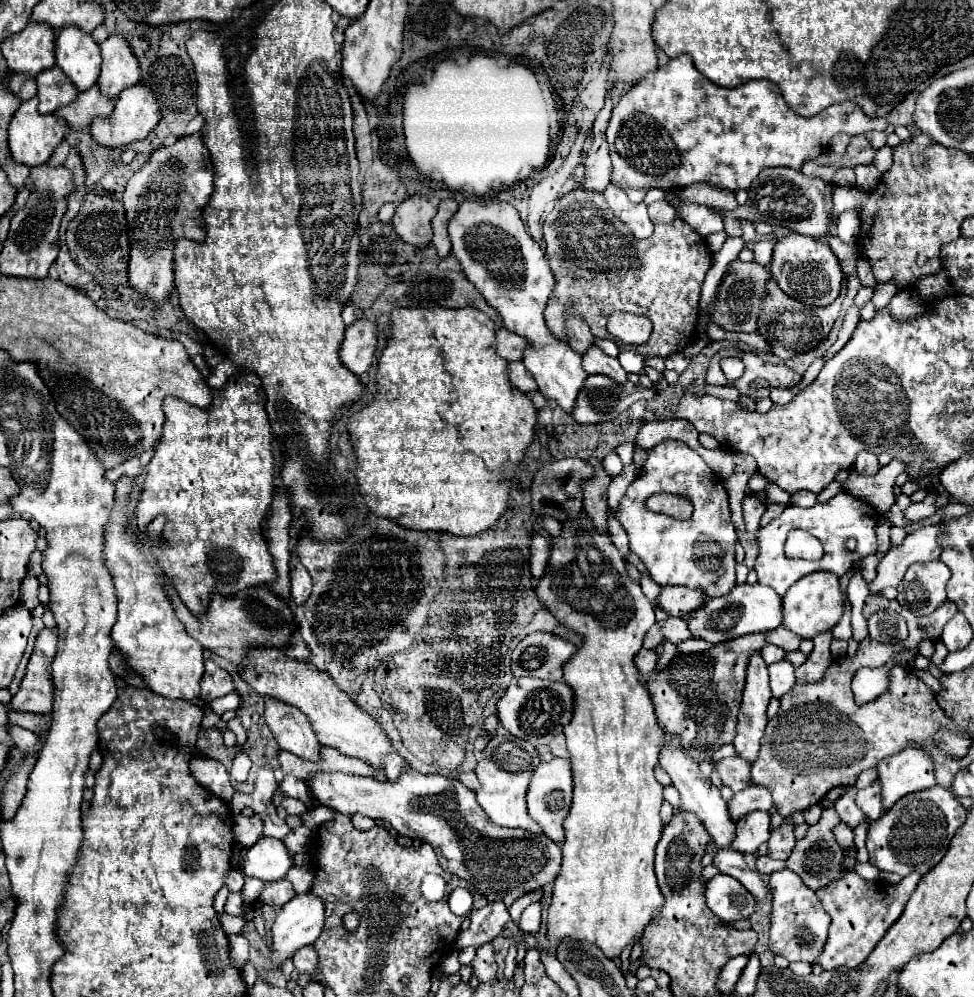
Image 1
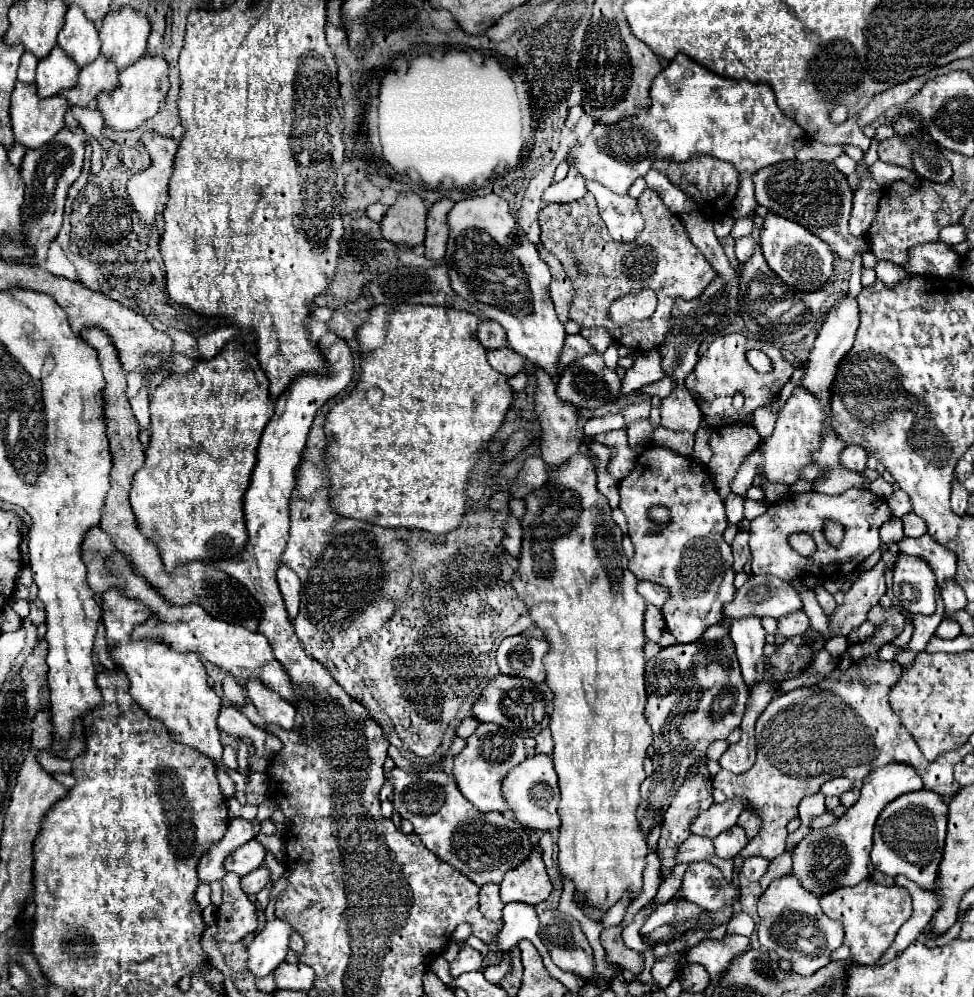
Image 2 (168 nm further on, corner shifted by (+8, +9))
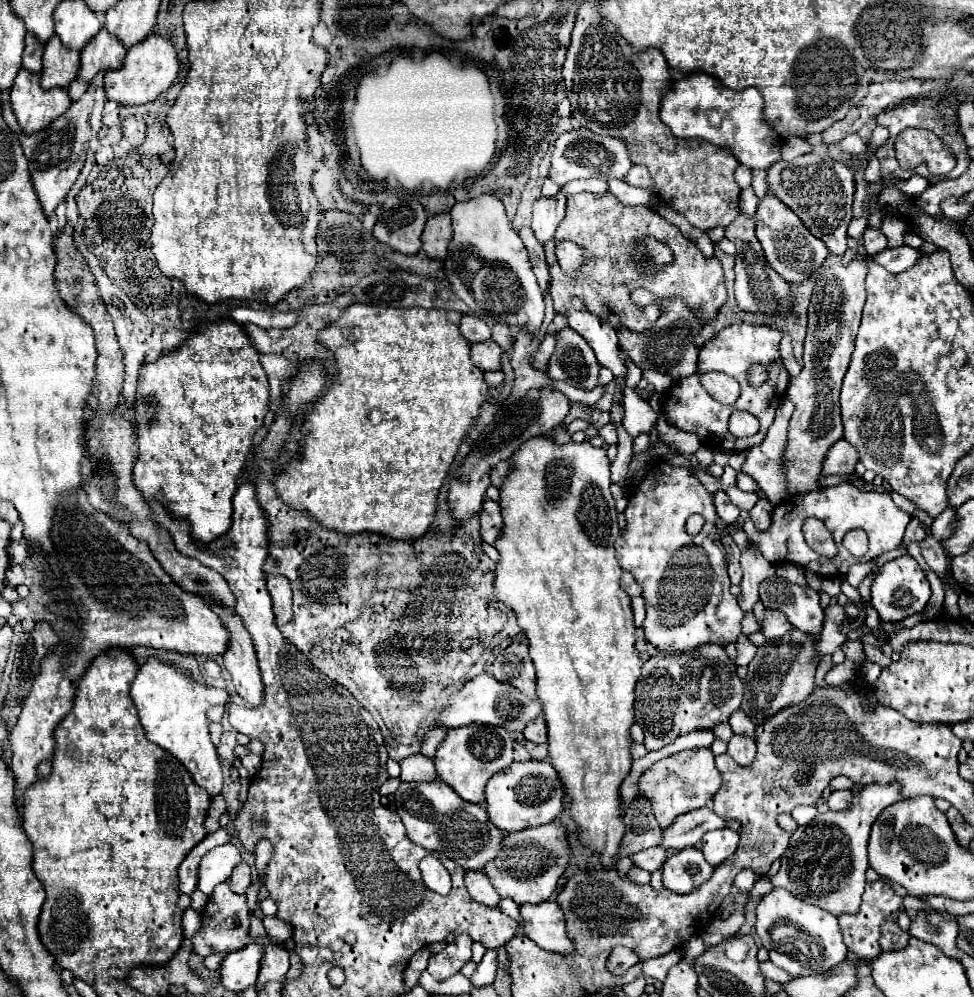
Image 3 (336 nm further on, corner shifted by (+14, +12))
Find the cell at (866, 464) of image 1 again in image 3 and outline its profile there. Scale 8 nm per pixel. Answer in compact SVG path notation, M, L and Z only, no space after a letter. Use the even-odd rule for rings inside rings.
M839 439L827 453L823 461L823 475L843 475L853 473L855 463L859 461L857 449L849 445L845 439Z

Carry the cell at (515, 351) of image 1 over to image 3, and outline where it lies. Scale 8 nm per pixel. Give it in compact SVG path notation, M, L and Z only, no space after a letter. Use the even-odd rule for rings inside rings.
M463 315L461 319L461 325L459 325L463 337L471 343L477 343L477 341L487 341L491 339L491 329L485 321L477 319L477 317L471 317L471 315Z

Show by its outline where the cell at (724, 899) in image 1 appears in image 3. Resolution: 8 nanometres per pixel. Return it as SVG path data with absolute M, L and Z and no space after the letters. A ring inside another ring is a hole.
M687 847L669 857L663 867L663 885L675 893L691 893L713 875L699 847Z

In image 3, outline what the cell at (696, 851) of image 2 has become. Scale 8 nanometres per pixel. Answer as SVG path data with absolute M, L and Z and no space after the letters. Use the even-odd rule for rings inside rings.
M651 847L651 849L643 849L643 851L639 851L639 853L635 853L635 855L631 855L631 859L633 859L633 863L637 865L637 867L641 867L641 869L647 869L647 871L657 871L657 869L661 869L661 865L665 865L665 861L667 861L667 849L661 849L661 847Z

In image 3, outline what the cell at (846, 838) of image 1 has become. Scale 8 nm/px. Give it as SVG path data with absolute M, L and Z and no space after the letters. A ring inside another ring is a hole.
M803 805L803 807L797 807L791 815L797 821L797 825L805 825L805 823L809 823L817 815L817 809L811 807L811 805Z

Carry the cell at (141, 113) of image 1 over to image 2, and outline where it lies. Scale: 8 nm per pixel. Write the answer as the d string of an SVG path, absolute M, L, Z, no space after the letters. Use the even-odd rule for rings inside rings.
M143 56L131 68L125 68L119 74L119 86L113 92L101 92L97 96L99 110L105 118L105 124L113 130L135 130L145 120L153 118L161 108L169 90L169 68L161 56Z

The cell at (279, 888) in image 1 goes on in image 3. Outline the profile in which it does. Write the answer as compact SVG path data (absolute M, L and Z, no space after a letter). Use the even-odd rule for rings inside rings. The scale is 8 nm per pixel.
M239 863L235 869L233 869L233 875L229 879L229 887L233 893L237 895L243 895L247 891L247 887L251 885L251 867L247 863Z

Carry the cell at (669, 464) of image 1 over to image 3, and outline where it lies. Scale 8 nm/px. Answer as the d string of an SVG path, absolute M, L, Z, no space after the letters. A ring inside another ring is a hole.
M667 461L653 464L629 495L629 503L625 509L627 529L615 541L617 561L643 587L647 619L643 621L641 629L645 631L647 641L663 653L683 653L703 643L725 645L741 635L743 611L739 609L735 595L729 591L731 583L727 575L727 559L719 529L715 525L717 513L711 497L713 495L701 485L701 481L691 471L687 471L685 467L673 467ZM693 513L699 513L705 519L705 525L697 535L689 535L685 531L685 521Z

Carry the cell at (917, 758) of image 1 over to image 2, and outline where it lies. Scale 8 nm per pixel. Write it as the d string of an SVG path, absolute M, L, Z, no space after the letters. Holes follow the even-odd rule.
M889 764L887 768L877 768L871 772L863 780L859 802L853 804L833 826L811 830L793 850L793 876L799 878L801 886L817 898L833 892L835 888L857 886L861 880L869 878L867 864L871 860L869 854L873 848L873 826L877 816L895 798L921 788L923 780L919 780L919 774L905 764Z

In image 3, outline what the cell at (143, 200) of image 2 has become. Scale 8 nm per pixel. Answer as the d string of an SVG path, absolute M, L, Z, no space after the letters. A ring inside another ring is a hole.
M127 117L123 119L123 137L133 145L139 147L145 141L145 123L139 117Z

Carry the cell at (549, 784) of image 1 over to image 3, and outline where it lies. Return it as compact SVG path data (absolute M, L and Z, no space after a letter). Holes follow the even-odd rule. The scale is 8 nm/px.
M547 761L513 763L509 769L505 769L505 773L497 773L495 777L491 777L489 785L485 787L489 819L503 831L519 831L551 823L563 809L563 797L565 793L559 775Z

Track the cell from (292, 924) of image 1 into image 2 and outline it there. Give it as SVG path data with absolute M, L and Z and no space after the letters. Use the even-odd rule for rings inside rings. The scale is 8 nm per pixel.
M275 918L273 922L265 924L265 928L255 936L247 948L247 970L255 978L271 974L285 960L291 932L293 928L285 924L285 920Z

